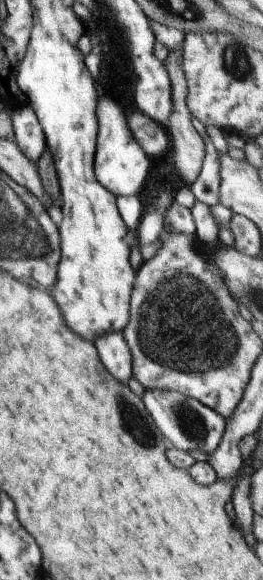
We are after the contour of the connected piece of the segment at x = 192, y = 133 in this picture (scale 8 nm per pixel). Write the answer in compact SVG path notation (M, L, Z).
M171 49L167 55L163 65L169 74L171 80L171 87L173 88L173 111L169 117L169 125L167 127L171 135L171 163L175 173L179 175L179 179L183 181L184 185L191 185L200 174L203 159L205 159L205 151L207 145L205 140L201 137L198 131L192 124L193 115L187 107L187 79L185 71L183 71L183 55L182 49Z

